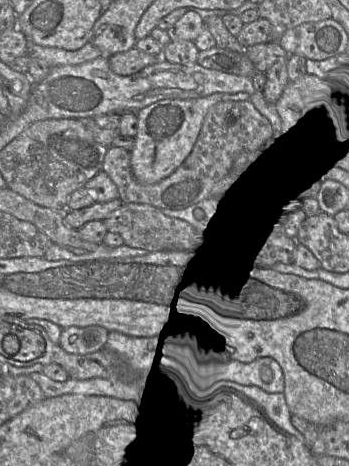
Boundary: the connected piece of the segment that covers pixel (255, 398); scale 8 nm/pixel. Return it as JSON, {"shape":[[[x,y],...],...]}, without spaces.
{"shape":[[[220,380],[220,384],[229,387],[253,401],[275,425],[295,436],[302,442],[305,438],[292,424],[291,413],[283,393],[268,393],[257,386],[229,383]]]}

